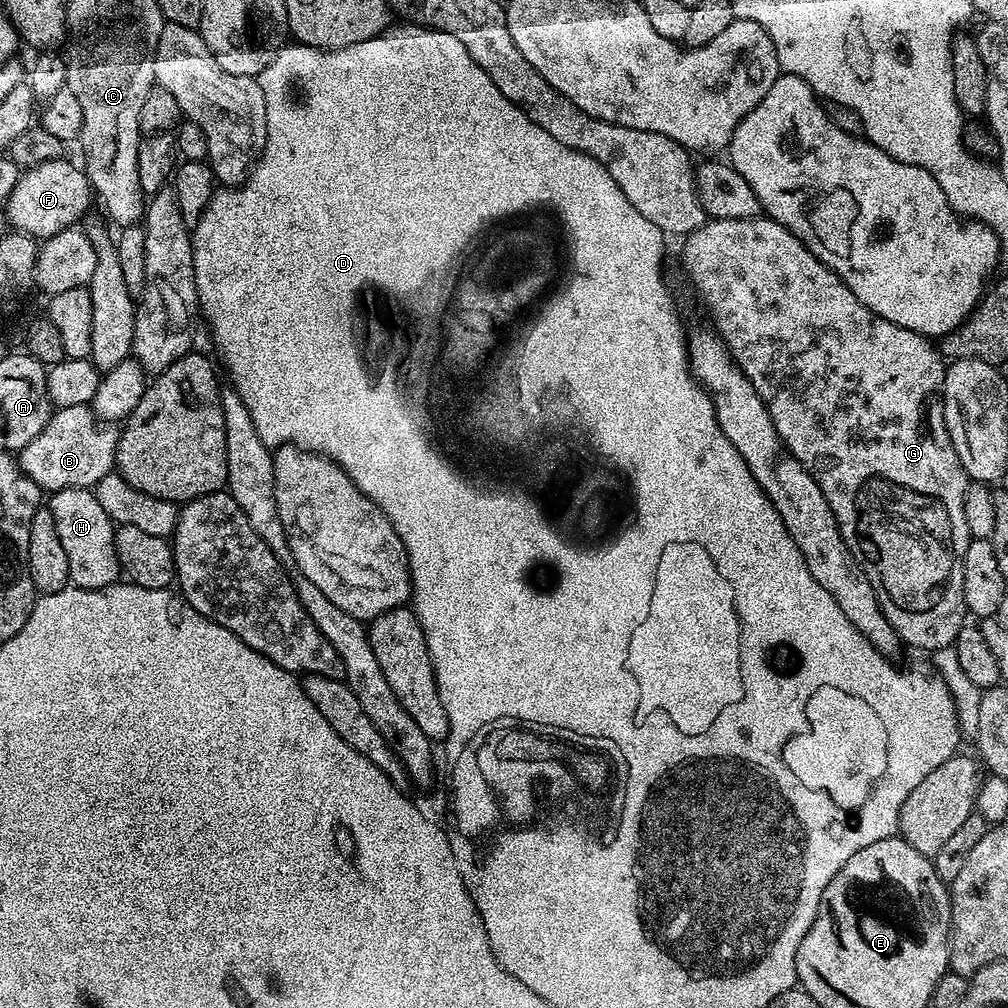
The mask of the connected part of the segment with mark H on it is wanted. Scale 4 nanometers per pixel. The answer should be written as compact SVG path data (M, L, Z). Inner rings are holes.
M67 488L51 493L46 506L54 514L54 526L58 530L58 538L62 542L62 547L66 549L66 559L70 565L70 584L73 588L85 588L86 590L98 590L99 588L109 588L111 584L117 583L121 579L120 563L118 554L114 550L114 534L116 528L112 520L102 510L102 505L98 503L95 491L87 488Z

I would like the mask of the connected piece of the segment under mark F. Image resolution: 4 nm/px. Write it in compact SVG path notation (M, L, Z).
M44 160L41 164L34 165L29 172L28 169L21 171L18 186L14 186L6 205L6 219L13 229L22 231L27 236L47 238L67 228L77 227L81 223L79 220L87 214L92 200L94 204L92 183L89 182L83 167L76 165L75 168L68 160Z

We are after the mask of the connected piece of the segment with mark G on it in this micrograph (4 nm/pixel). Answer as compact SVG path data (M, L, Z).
M726 218L725 220L709 219L698 230L694 230L683 241L684 272L692 283L694 291L700 295L704 308L708 311L711 327L717 336L724 341L728 352L736 365L746 374L746 378L758 390L770 418L780 435L780 441L786 445L788 452L818 482L830 510L834 510L836 525L840 528L842 538L850 554L862 566L866 578L877 592L882 614L894 626L896 635L905 645L921 648L925 654L931 654L940 648L951 648L956 643L958 630L966 623L966 609L962 594L962 558L970 539L964 513L964 499L970 483L964 472L962 462L950 442L950 434L944 421L944 401L941 388L944 383L945 361L927 336L920 336L914 330L894 326L878 314L874 314L830 270L801 242L797 236L790 234L778 222L767 218Z

